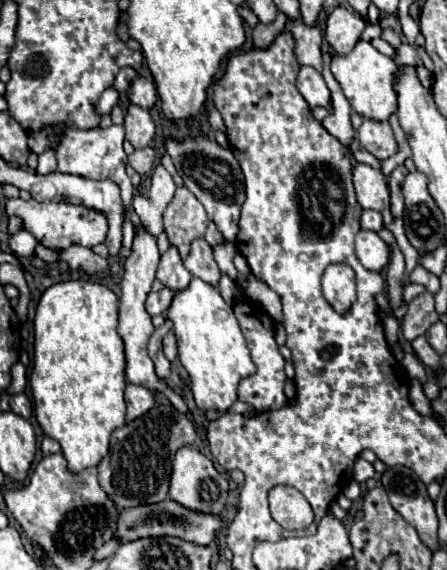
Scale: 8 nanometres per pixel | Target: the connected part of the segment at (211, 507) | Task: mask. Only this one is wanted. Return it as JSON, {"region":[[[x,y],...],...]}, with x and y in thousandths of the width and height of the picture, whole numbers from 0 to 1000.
{"region":[[[412,782],[394,793],[394,800],[385,807],[376,870],[425,895],[461,898],[461,902],[492,902],[501,895],[501,884],[508,882],[510,842],[479,821],[479,814],[465,800],[456,800],[447,789],[430,786],[430,782]]]}

